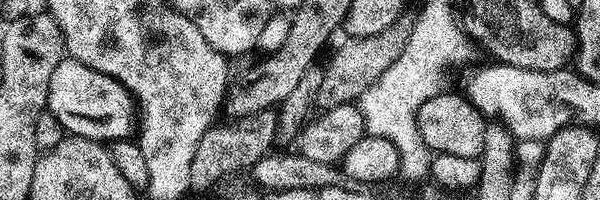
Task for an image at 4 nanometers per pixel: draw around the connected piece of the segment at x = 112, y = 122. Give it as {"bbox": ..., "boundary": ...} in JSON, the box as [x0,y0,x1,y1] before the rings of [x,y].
{"bbox":[46,55,136,143],"boundary":[[[69,55],[62,58],[62,61],[56,67],[56,71],[52,71],[52,79],[48,83],[46,107],[69,136],[87,137],[103,143],[113,143],[129,138],[132,133],[132,126],[136,121],[136,102],[120,82],[92,67],[88,67],[84,63],[80,63],[76,58]]]}

